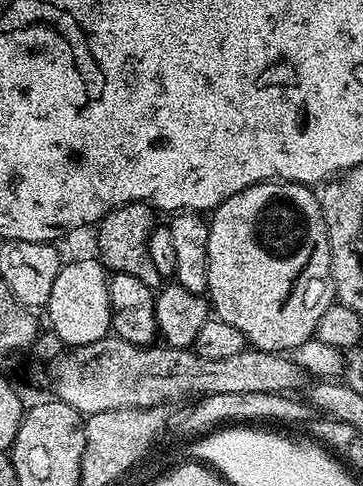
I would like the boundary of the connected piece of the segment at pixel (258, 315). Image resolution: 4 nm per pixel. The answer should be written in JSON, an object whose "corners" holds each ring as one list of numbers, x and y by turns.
{"corners":[[267,180,261,184,250,186,230,198,226,198,226,202,219,204,211,213,208,226,208,291,206,296,210,301,210,308,215,319,230,322,230,326,242,330,245,341,251,347,262,349,263,352,288,354,292,349,302,346,302,342,313,339,322,314,326,314,328,307,336,300,336,287,332,281,330,242,322,218,319,195,307,184,291,184,285,180]]}

